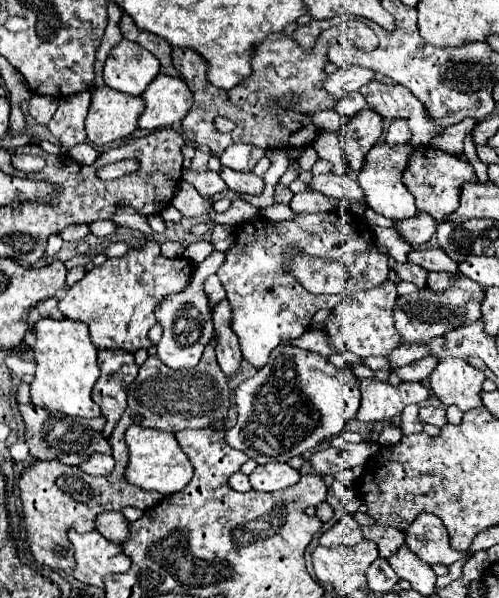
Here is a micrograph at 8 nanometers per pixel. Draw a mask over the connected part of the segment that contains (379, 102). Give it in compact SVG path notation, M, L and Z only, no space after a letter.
M374 80L362 86L360 92L366 98L368 106L376 110L386 122L406 120L412 132L410 138L412 148L428 146L432 138L444 132L444 128L440 128L430 118L430 114L426 114L426 106L422 106L422 102L418 102L418 98L414 98L414 94L410 94L410 90L406 90L400 84L388 86Z

